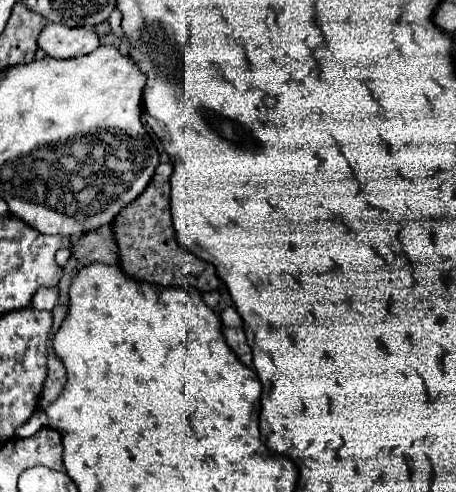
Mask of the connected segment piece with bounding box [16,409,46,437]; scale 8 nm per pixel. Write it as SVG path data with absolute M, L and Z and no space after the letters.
M38 409L28 423L24 423L24 427L16 429L16 437L32 437L36 431L40 431L42 427L46 427L46 413L42 409Z

